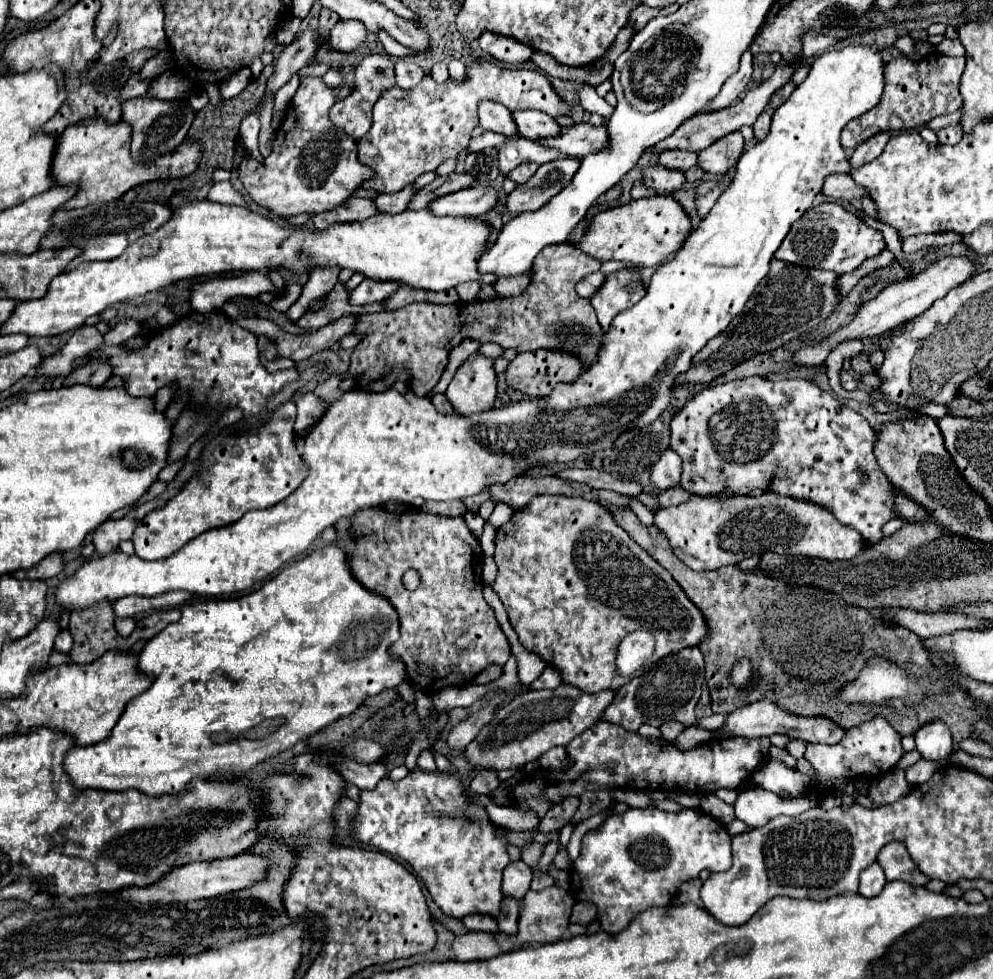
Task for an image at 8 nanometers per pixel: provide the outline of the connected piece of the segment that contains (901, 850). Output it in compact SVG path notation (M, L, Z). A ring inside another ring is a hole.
M898 841L888 843L886 847L882 847L876 861L882 865L888 881L906 879L906 883L916 885L916 887L926 885L926 883L930 881L926 875L922 875L922 873L918 871L918 867L916 867L914 861L910 859L906 847L904 847L902 843L898 843Z

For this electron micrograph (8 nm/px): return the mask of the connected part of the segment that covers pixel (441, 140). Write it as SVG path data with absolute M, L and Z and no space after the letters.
M484 59L466 63L466 81L436 83L432 75L404 91L398 85L382 93L382 99L374 105L374 123L368 135L358 141L358 161L374 171L374 177L364 181L362 187L382 193L400 191L412 185L414 179L426 171L434 171L442 161L456 157L466 149L472 137L472 129L478 127L480 101L498 101L510 111L538 109L550 117L570 117L572 105L564 101L546 75L532 69L506 69L492 65Z

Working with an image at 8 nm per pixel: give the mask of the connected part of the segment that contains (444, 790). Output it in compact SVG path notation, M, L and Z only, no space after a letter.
M410 771L404 779L392 781L382 779L376 789L360 791L360 809L354 819L354 837L374 845L376 849L396 855L408 861L414 873L424 881L434 903L450 917L466 917L472 913L484 913L498 917L502 909L504 895L500 891L502 871L510 863L506 853L506 839L494 833L492 821L488 819L484 807L472 805L456 777L456 773L426 773Z

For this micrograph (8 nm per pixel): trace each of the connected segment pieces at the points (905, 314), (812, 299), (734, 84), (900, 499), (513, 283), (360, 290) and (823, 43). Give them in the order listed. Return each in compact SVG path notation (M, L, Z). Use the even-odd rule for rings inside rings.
M944 257L936 263L932 263L928 269L924 269L922 273L914 275L914 277L908 277L900 283L894 283L890 287L886 287L876 299L864 303L860 307L860 311L854 315L854 319L842 327L838 327L834 333L830 333L828 337L824 337L820 343L816 345L806 345L802 349L798 349L794 355L792 355L792 365L796 367L820 367L826 357L840 345L840 343L846 343L850 339L866 339L866 337L872 337L872 335L880 335L884 333L886 329L890 327L896 327L898 323L906 323L910 319L914 319L916 315L924 313L936 299L944 297L952 287L964 283L972 271L976 269L974 263L970 263L966 257Z
M772 259L770 273L762 283L756 287L754 295L750 297L744 311L734 317L734 323L714 339L710 339L694 357L690 371L678 375L674 379L674 385L686 385L686 383L712 383L720 375L728 373L742 361L756 357L766 351L774 351L778 347L784 347L794 337L814 329L818 323L822 323L838 305L840 297L836 293L836 275L830 271L818 271L808 269L792 263L784 263L778 259Z
M746 53L746 55L742 55L738 73L732 75L724 83L722 91L710 101L710 107L706 107L706 111L718 111L718 109L724 109L724 107L730 107L732 103L736 103L740 99L740 95L746 91L750 77L752 77L752 53Z
M898 493L896 497L896 511L900 517L910 519L910 521L918 521L918 519L928 519L926 511L922 511L922 507L918 507L912 499L908 499L906 495Z
M522 275L522 279L506 279L506 283L498 283L496 293L500 297L514 297L520 295L528 283L530 283L530 275Z
M360 283L354 291L350 291L350 305L370 305L376 301L386 301L392 293L396 293L398 283Z
M812 33L806 35L806 43L804 43L804 49L802 49L802 57L810 57L814 53L822 53L826 51L830 45L838 43L838 39L832 39L832 37L826 37L822 33Z

